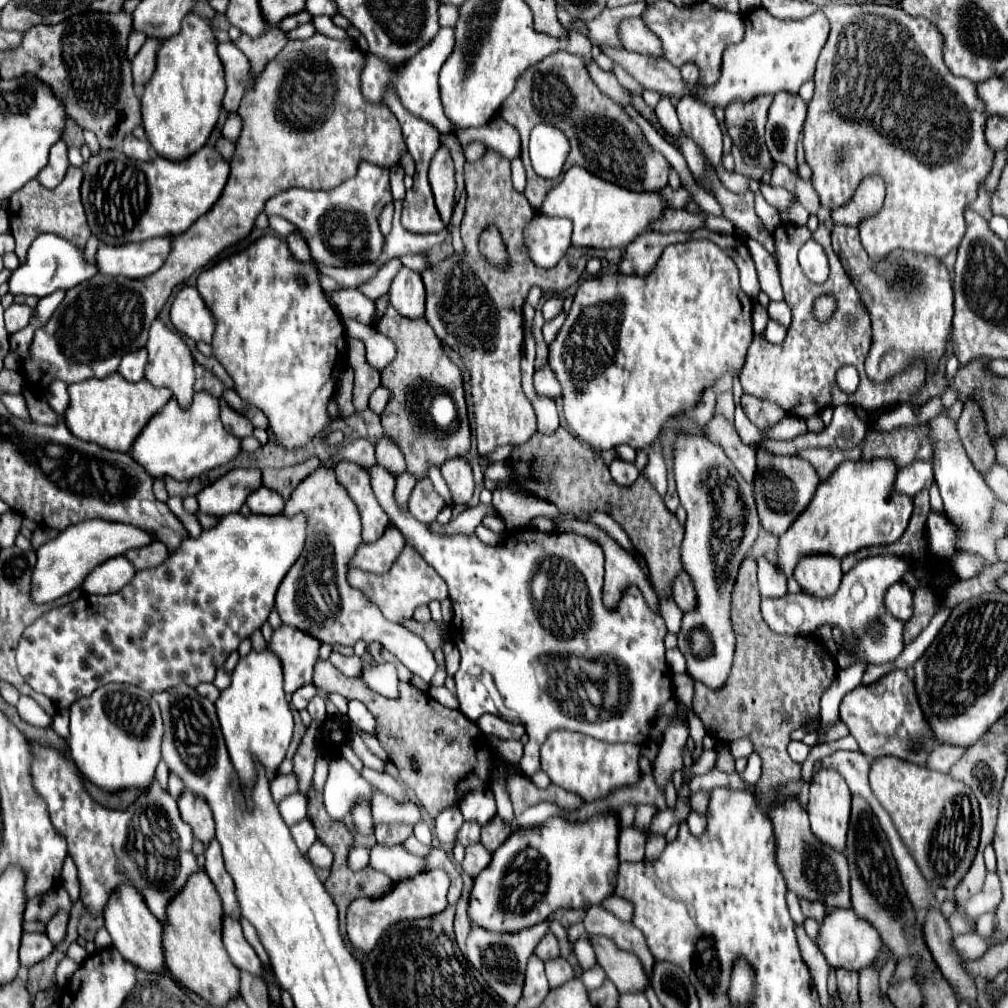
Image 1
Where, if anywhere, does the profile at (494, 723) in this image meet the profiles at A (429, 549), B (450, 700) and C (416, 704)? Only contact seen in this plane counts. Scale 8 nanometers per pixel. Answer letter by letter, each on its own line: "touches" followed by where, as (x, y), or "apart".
A: touches (504, 719)
B: apart
C: touches (480, 729)

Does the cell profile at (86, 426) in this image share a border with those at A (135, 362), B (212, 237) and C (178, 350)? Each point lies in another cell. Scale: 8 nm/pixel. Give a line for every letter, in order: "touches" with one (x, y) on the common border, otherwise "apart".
A: touches (127, 380)
B: touches (93, 377)
C: touches (158, 386)

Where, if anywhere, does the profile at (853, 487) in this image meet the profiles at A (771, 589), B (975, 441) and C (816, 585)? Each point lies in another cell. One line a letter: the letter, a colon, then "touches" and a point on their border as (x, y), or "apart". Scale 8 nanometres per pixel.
A: touches (782, 571)
B: apart
C: touches (814, 554)

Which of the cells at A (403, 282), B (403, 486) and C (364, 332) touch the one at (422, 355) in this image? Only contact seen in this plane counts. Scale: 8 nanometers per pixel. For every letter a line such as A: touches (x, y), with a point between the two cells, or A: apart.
A: touches (402, 314)
B: touches (413, 473)
C: touches (394, 344)

